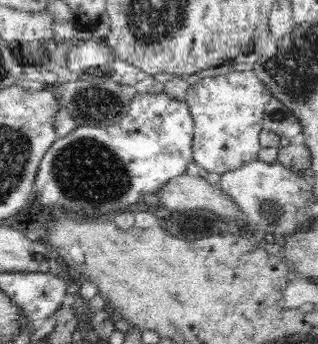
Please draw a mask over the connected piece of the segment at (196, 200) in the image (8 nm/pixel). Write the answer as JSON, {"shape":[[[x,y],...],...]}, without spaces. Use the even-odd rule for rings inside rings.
{"shape":[[[187,173],[169,178],[154,192],[159,204],[172,211],[210,208],[213,212],[234,220],[239,217],[235,203],[221,192],[219,185],[210,185],[206,178]]]}

